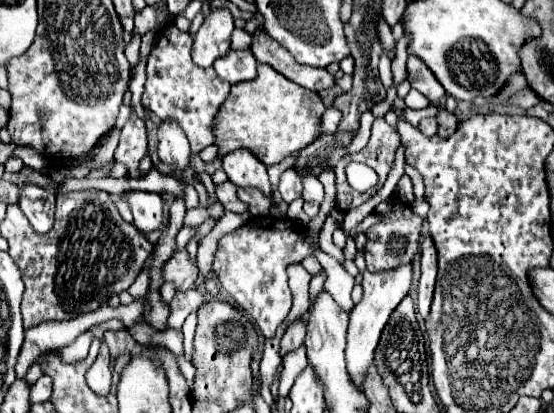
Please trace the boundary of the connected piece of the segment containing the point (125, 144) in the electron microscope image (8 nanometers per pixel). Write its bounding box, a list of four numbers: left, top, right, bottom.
[115,89,147,177]

